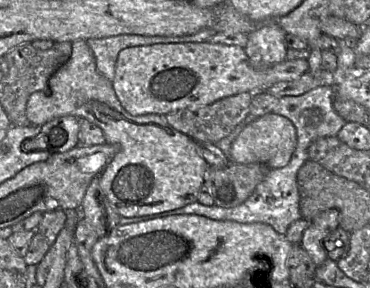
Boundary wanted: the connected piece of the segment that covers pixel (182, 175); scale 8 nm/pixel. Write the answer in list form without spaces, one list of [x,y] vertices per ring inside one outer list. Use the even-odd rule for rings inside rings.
[[[84,39],[71,42],[68,60],[50,76],[46,87],[33,92],[26,103],[26,117],[32,125],[40,127],[64,115],[72,115],[94,123],[103,131],[106,143],[117,147],[113,160],[99,177],[99,184],[110,206],[120,217],[154,215],[198,201],[199,191],[204,185],[208,169],[208,163],[200,153],[199,143],[170,126],[165,120],[165,115],[134,116],[125,111],[116,97],[112,82],[97,71],[94,55]]]

